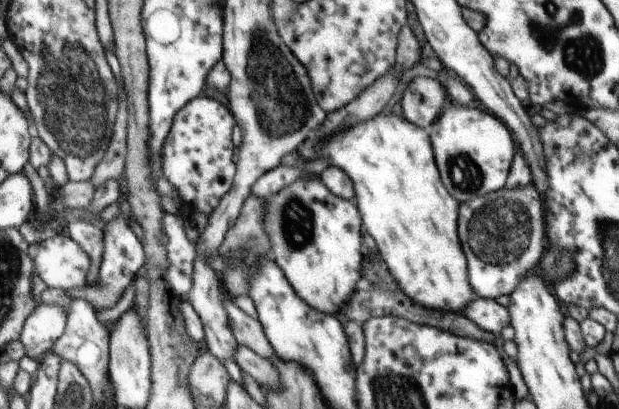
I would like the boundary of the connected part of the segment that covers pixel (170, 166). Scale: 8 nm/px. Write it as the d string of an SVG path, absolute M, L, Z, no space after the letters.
M205 95L194 98L175 117L172 131L163 143L164 177L174 185L180 199L202 215L210 215L222 202L235 183L234 145L232 145L234 119L228 109Z

